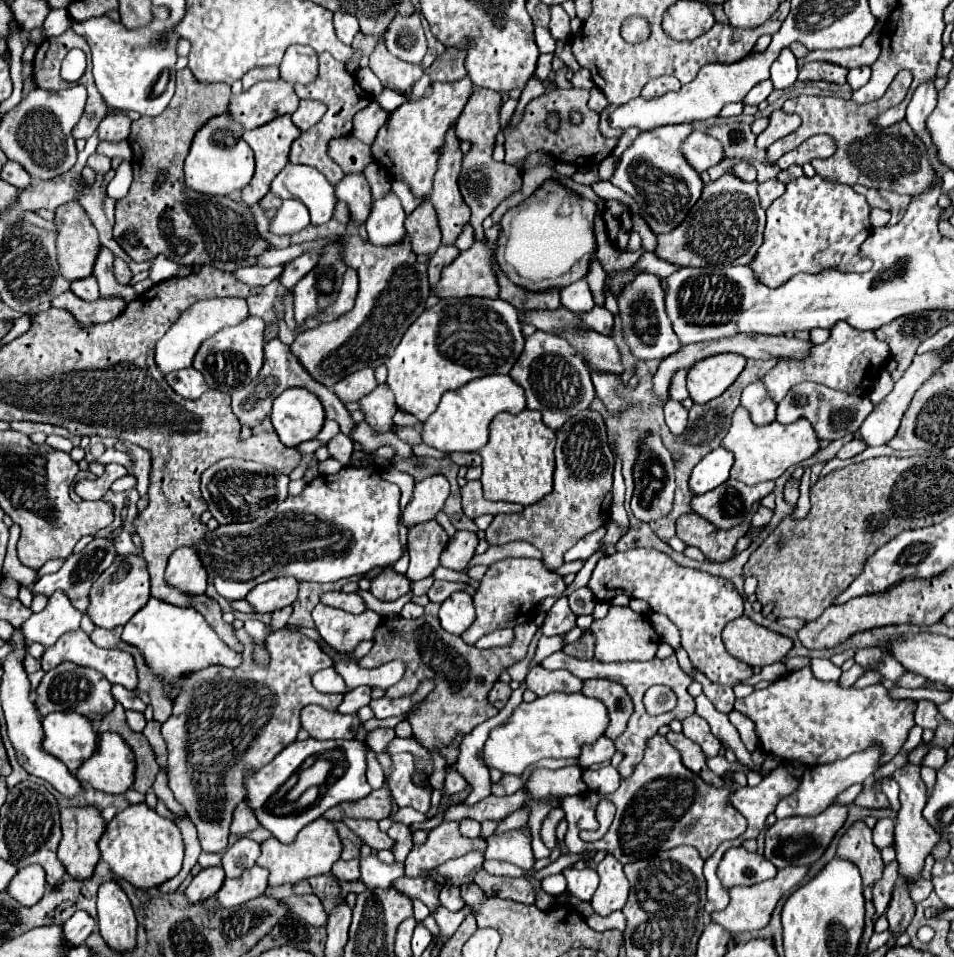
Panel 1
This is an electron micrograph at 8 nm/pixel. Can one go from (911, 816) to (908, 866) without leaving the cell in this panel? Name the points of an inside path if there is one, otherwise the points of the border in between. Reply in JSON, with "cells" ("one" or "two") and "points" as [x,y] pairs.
{"cells":"one","points":[[903,840]]}

